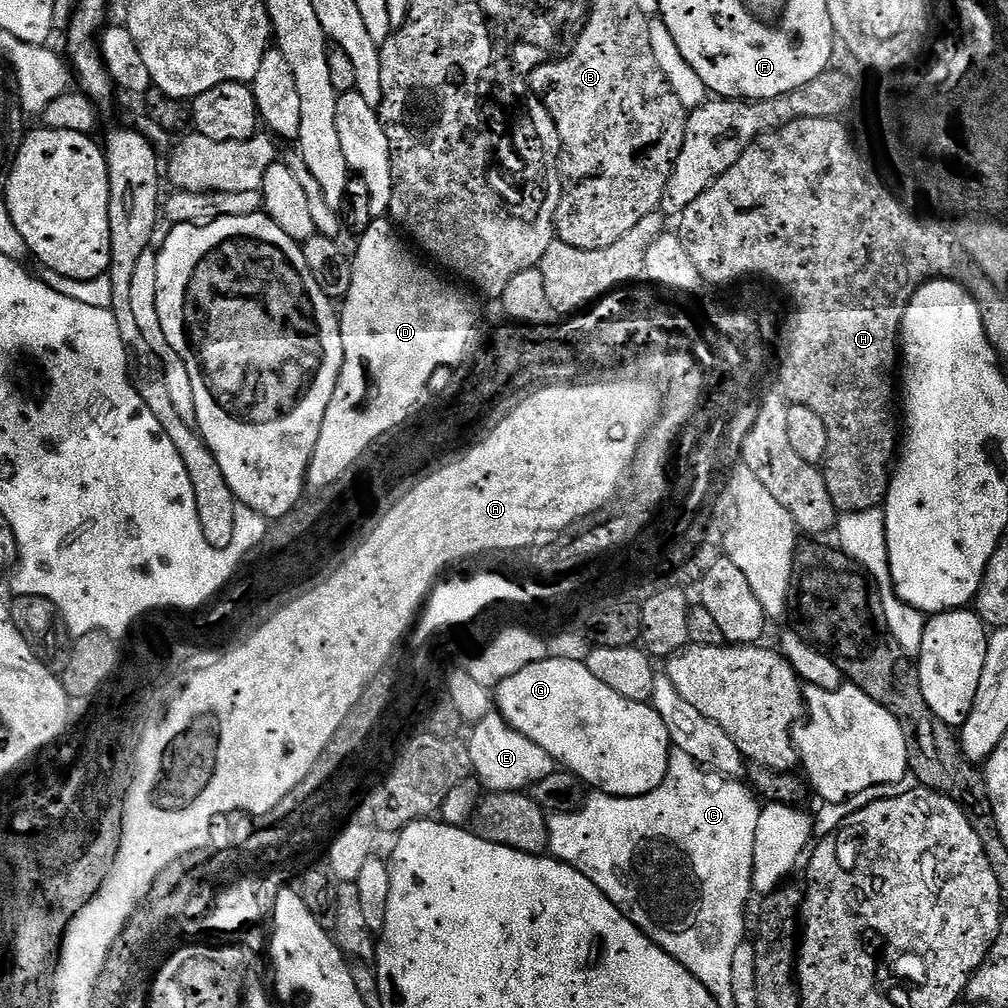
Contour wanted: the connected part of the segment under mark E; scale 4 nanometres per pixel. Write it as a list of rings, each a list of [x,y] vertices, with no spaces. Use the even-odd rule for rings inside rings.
[[[493,710],[476,724],[471,725],[472,737],[468,740],[466,760],[476,773],[475,779],[492,792],[524,792],[554,770],[554,761],[542,746],[530,742],[520,732],[515,732],[505,722],[499,711]],[[472,763],[472,764],[471,764]],[[488,787],[488,788],[487,788]]]

